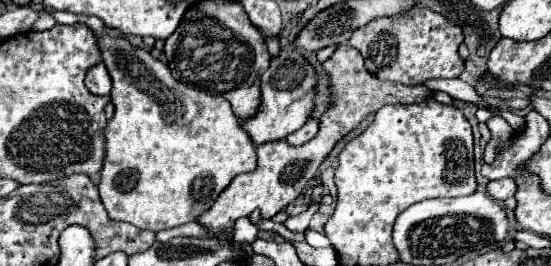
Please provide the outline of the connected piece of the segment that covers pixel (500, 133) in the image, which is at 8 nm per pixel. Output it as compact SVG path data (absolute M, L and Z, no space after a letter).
M491 116L491 118L487 120L487 128L491 130L493 138L489 140L489 144L487 144L487 148L485 148L485 162L491 164L491 162L495 160L495 148L497 148L497 144L509 140L509 138L513 136L513 128L511 128L511 126L507 124L507 120L503 120L501 116Z

